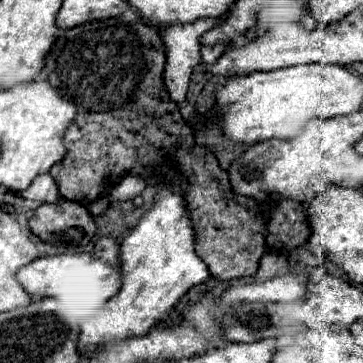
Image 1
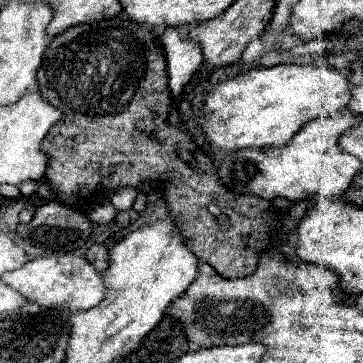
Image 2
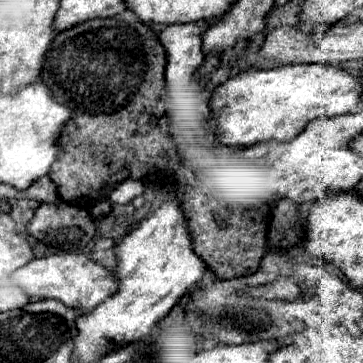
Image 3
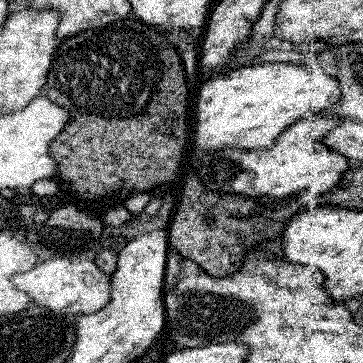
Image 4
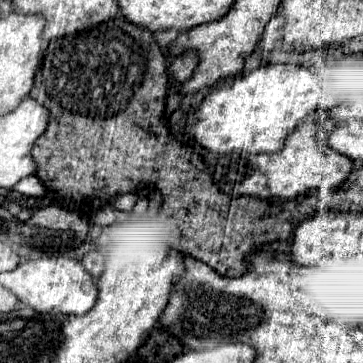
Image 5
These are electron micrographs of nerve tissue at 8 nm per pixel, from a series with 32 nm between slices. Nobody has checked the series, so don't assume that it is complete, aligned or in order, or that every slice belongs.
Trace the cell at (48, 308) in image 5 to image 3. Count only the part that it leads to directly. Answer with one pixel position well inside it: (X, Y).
(75, 279)

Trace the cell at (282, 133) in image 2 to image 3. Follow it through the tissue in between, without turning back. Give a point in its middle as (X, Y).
(255, 106)

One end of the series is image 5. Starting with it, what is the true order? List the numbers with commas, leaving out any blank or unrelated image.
5, 4, 2, 3, 1

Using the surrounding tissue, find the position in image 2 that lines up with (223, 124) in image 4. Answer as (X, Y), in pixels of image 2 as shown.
(240, 125)

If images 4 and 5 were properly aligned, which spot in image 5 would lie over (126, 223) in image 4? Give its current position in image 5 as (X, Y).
(115, 222)

